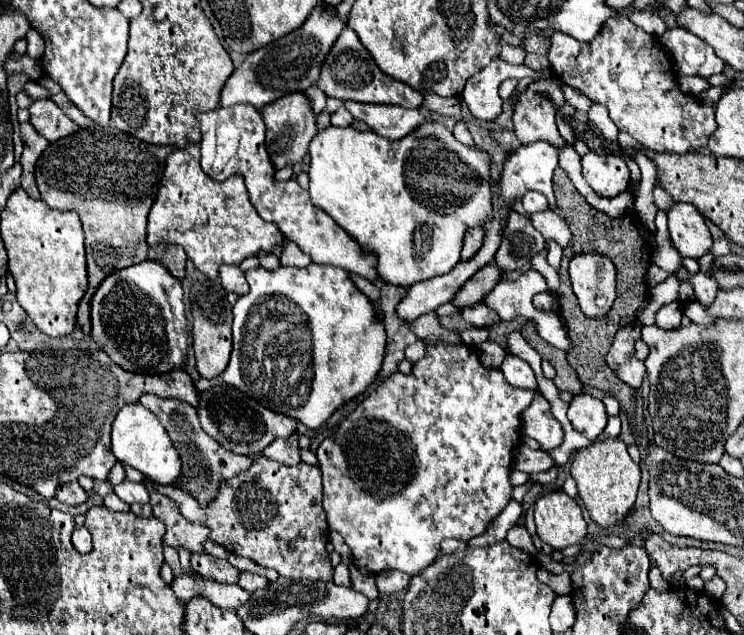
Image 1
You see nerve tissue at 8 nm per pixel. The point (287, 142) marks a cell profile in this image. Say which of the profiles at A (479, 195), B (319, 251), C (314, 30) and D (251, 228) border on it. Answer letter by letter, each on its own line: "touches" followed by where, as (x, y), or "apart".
A: touches (310, 143)
B: touches (264, 140)
C: touches (282, 96)
D: apart

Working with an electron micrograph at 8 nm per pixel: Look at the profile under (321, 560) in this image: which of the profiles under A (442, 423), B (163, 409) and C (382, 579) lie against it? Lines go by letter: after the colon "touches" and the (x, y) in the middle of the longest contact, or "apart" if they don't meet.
A: touches (322, 498)
B: touches (218, 488)
C: apart

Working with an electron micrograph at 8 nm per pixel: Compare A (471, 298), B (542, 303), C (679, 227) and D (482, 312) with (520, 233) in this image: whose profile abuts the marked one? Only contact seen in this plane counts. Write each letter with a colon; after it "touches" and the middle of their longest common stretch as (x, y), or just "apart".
A: touches (497, 267)
B: apart
C: apart
D: apart

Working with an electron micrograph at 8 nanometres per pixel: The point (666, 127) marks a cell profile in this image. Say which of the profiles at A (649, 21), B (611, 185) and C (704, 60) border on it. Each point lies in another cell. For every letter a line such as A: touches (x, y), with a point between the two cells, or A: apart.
A: touches (639, 27)
B: apart
C: touches (669, 57)

